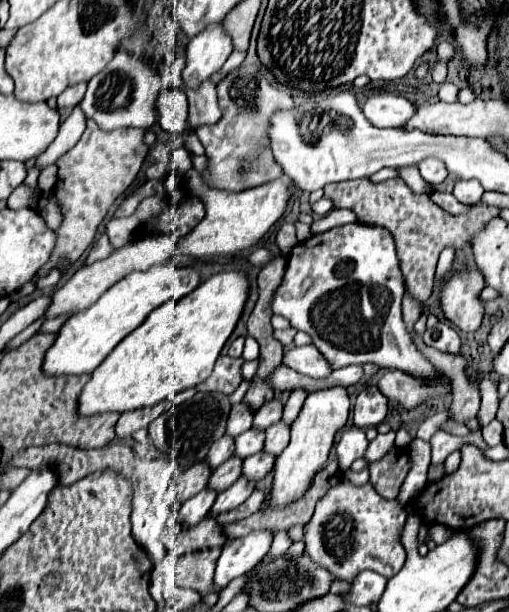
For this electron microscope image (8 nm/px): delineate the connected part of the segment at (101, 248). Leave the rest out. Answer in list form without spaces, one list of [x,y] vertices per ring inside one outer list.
[[[102,233],[102,235],[96,239],[96,243],[94,243],[94,247],[92,247],[92,251],[90,251],[90,255],[88,255],[88,259],[86,259],[84,265],[92,265],[94,261],[106,259],[106,257],[110,257],[110,253],[112,253],[112,247],[110,247],[110,243],[108,243],[106,233]]]

